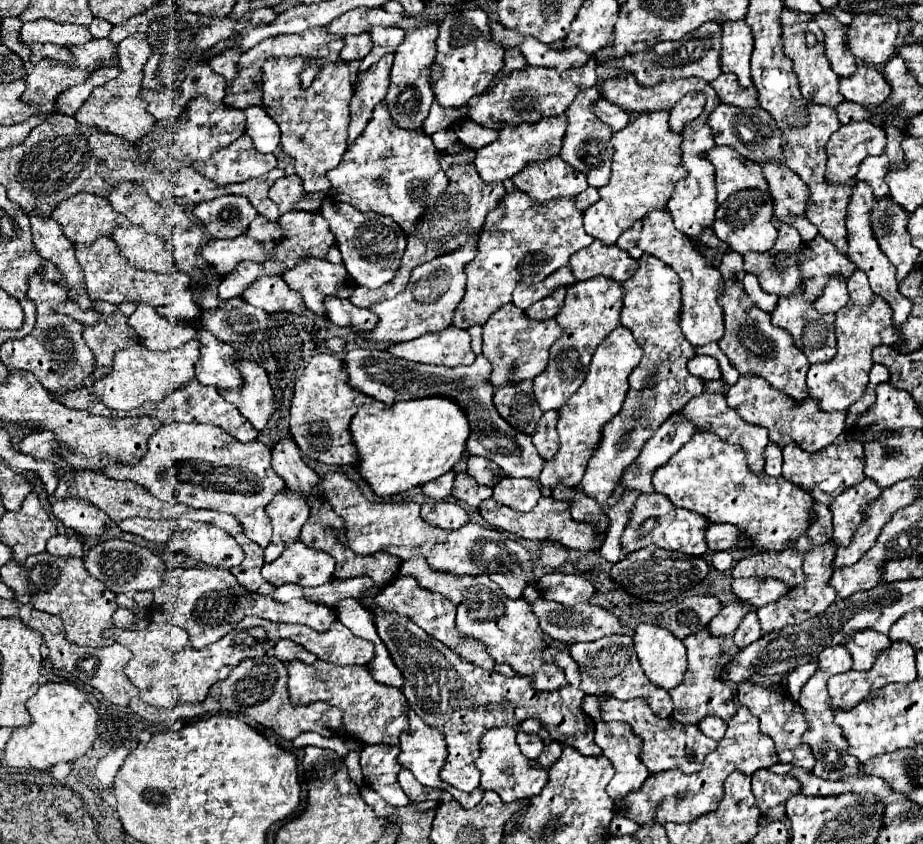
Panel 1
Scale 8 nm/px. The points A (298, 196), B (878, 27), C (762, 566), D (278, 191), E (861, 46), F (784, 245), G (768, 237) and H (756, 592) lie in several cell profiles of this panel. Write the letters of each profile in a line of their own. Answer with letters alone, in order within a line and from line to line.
A D
B E
C
F
G
H

